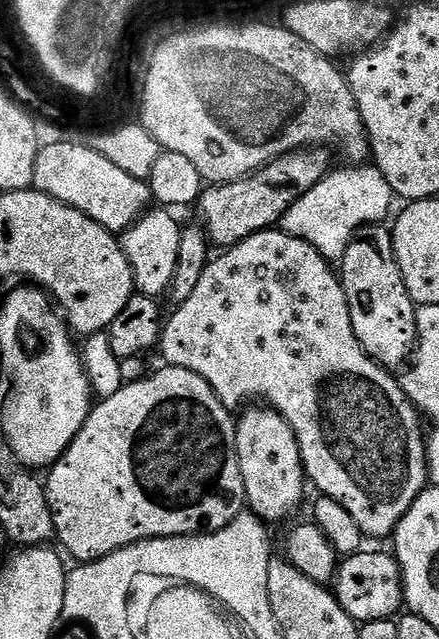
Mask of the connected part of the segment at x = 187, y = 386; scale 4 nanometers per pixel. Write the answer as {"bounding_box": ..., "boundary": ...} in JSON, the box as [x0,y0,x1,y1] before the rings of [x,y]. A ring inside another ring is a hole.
{"bounding_box":[45,366,247,563],"boundary":[[[160,366],[160,371],[148,374],[136,383],[124,383],[119,392],[114,393],[108,399],[100,398],[94,404],[85,421],[85,425],[73,437],[69,449],[65,449],[63,456],[57,462],[51,464],[45,475],[47,500],[49,509],[53,513],[53,525],[55,526],[55,539],[58,546],[64,552],[75,558],[79,563],[91,563],[94,559],[105,557],[122,547],[128,547],[139,543],[143,539],[160,539],[161,537],[177,537],[178,535],[198,535],[225,529],[236,519],[244,514],[247,494],[245,485],[241,481],[241,469],[237,461],[237,441],[235,440],[236,420],[232,412],[213,393],[213,389],[197,373],[193,373],[184,367]]]}

